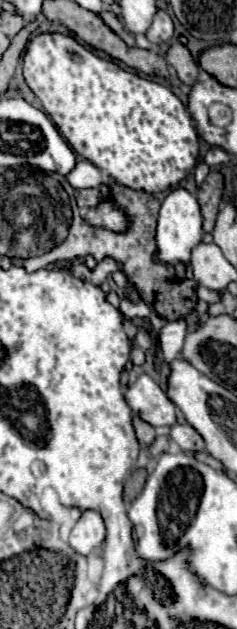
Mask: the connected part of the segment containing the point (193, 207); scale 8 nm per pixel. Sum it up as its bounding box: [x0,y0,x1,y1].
[156,189,202,263]

